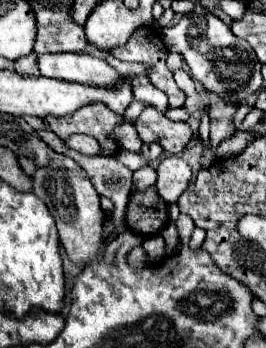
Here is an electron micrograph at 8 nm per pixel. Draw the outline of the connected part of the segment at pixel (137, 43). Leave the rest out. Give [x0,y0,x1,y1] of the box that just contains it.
[112,26,186,108]

